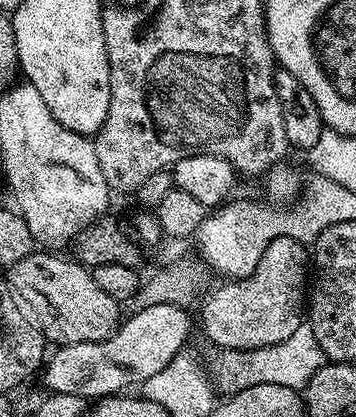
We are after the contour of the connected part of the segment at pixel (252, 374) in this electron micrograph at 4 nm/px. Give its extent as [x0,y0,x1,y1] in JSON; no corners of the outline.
[210,322,326,395]

